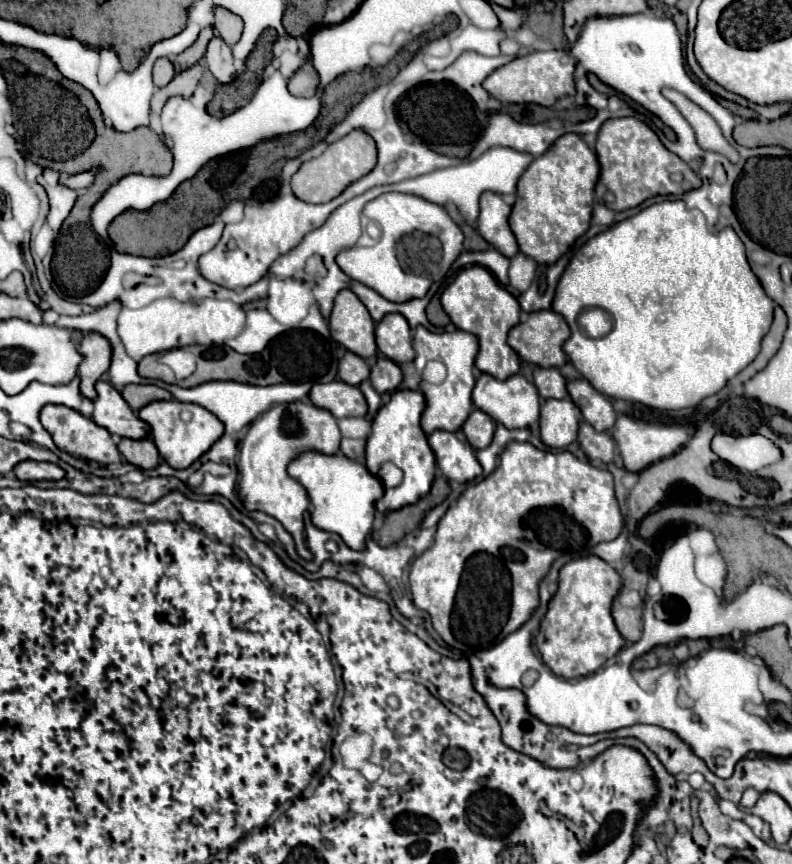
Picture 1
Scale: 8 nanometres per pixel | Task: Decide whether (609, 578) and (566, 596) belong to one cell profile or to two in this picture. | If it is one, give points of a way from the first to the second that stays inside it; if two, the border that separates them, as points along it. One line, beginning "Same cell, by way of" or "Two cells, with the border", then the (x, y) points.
Same cell, by way of (588, 587)

